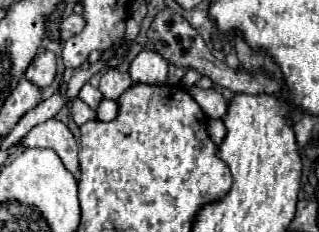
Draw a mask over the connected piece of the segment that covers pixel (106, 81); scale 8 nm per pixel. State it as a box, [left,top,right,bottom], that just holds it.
[99,70,133,100]

